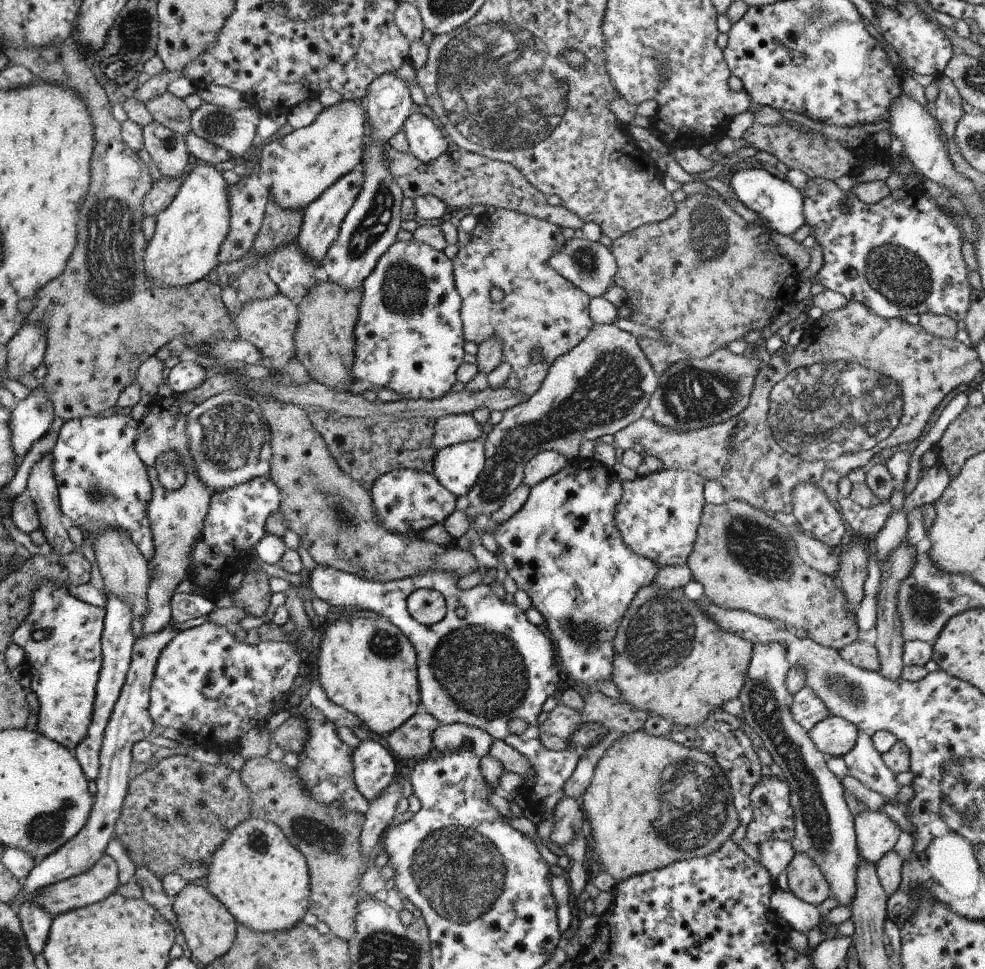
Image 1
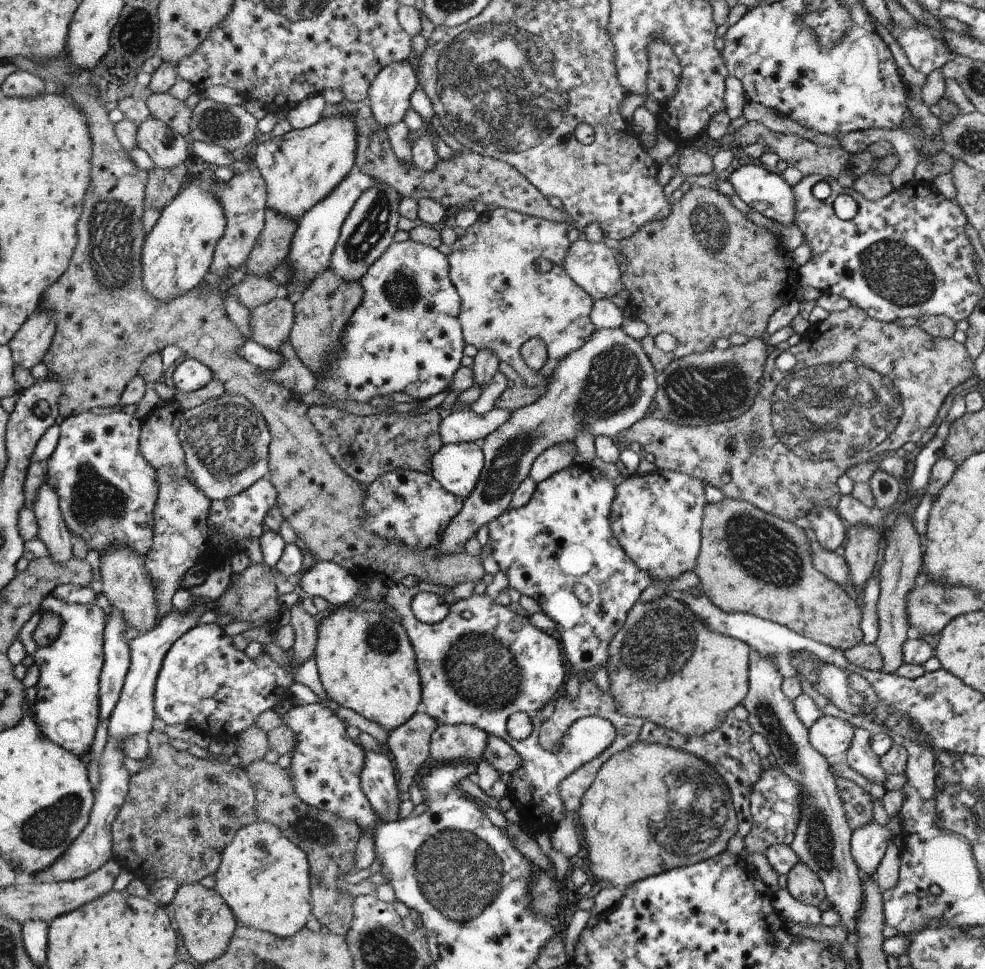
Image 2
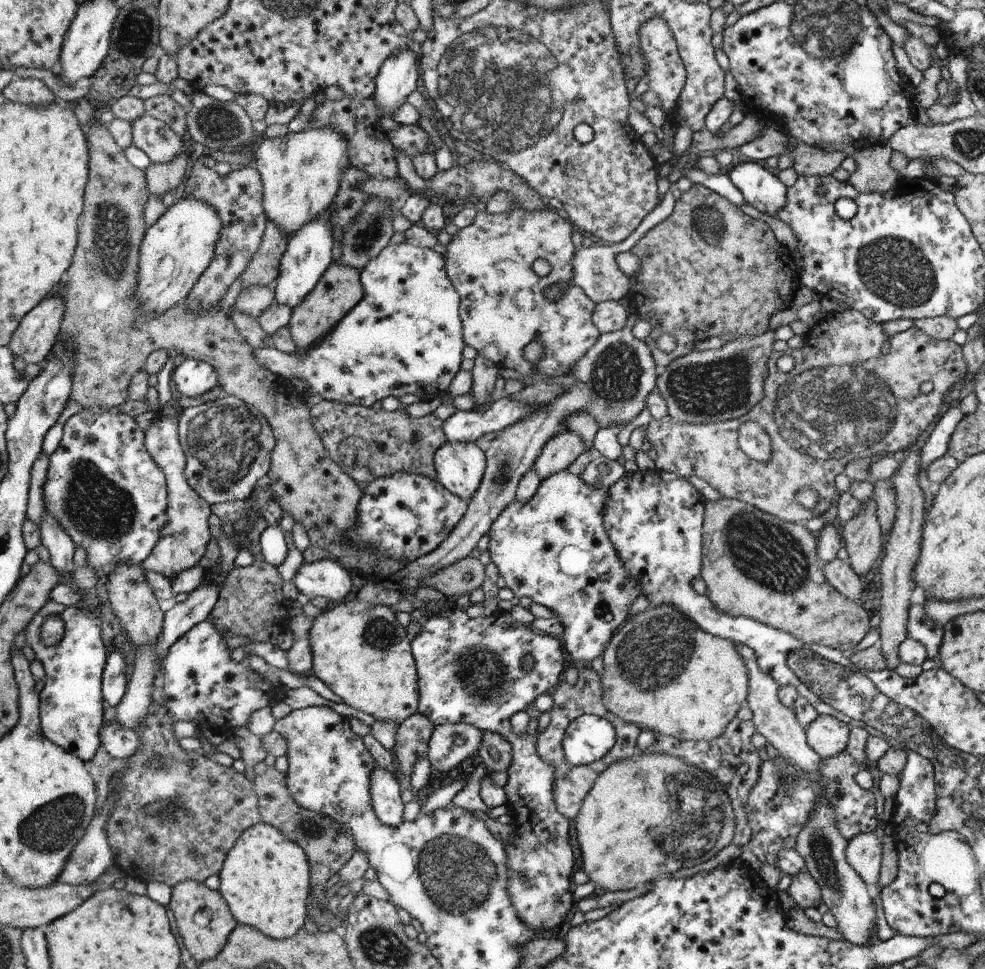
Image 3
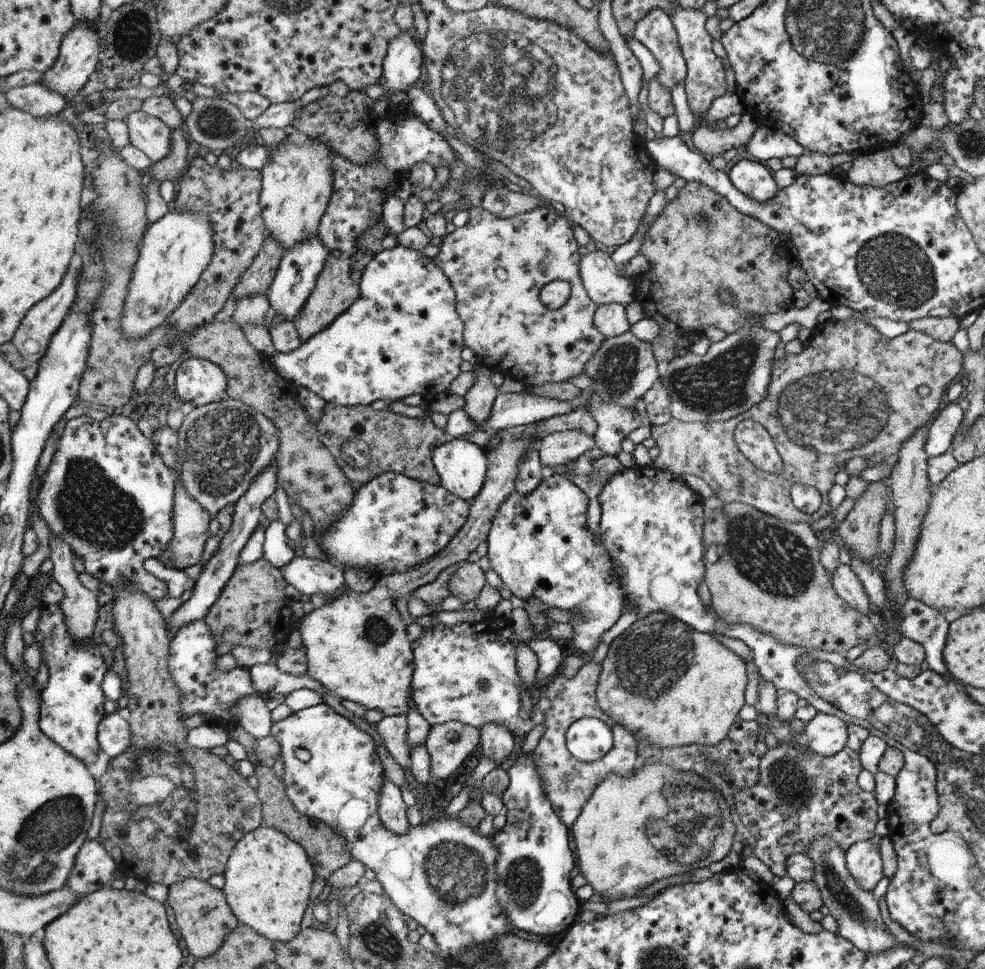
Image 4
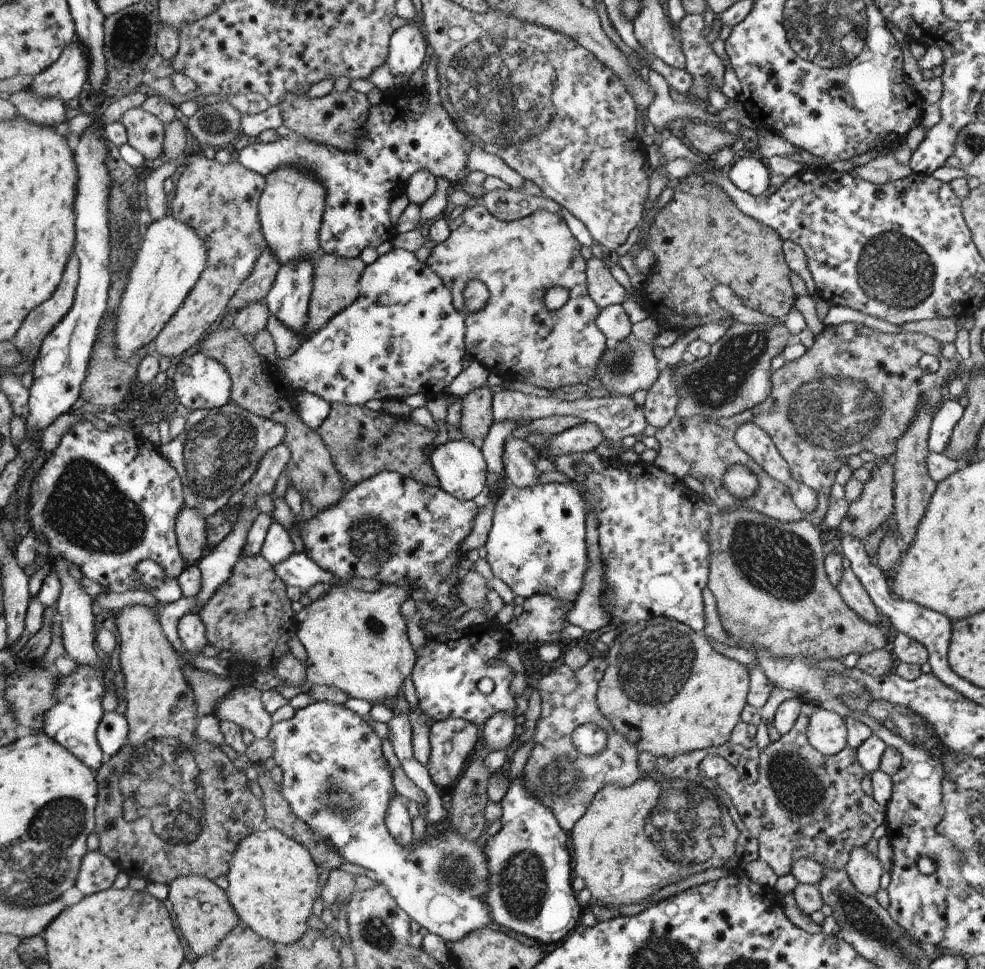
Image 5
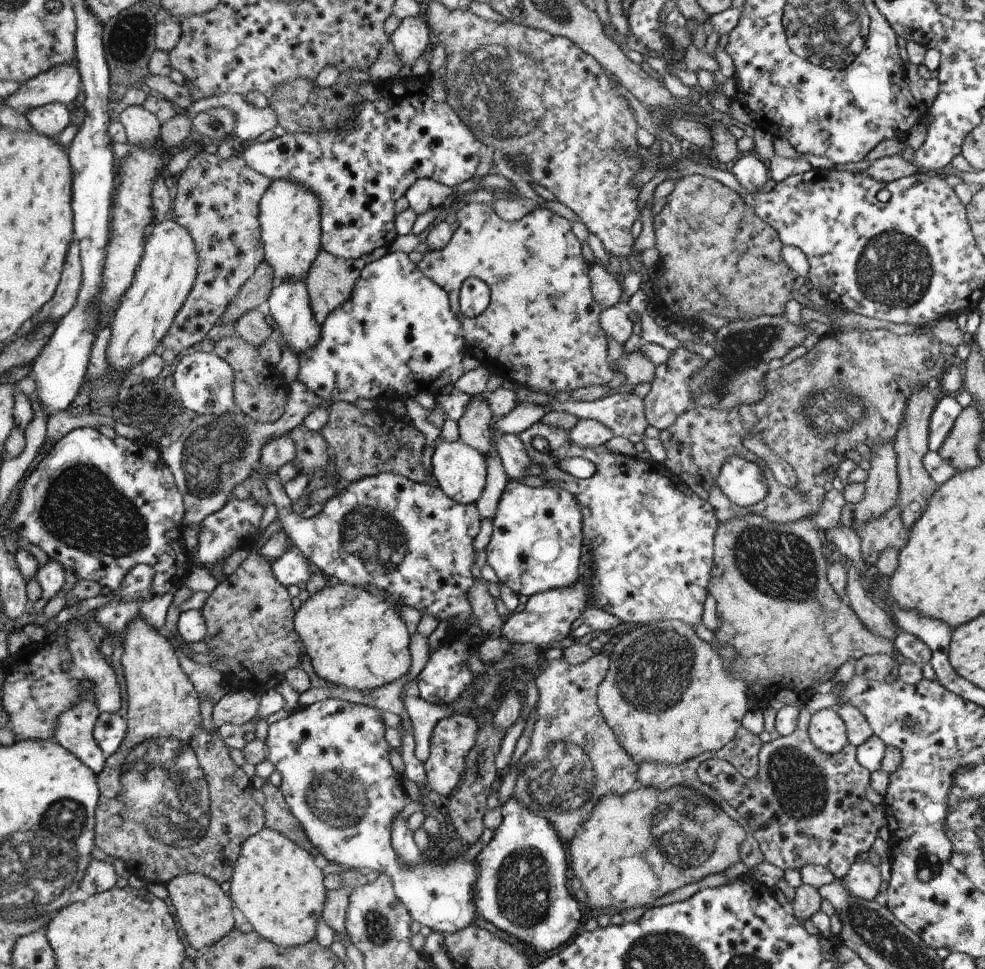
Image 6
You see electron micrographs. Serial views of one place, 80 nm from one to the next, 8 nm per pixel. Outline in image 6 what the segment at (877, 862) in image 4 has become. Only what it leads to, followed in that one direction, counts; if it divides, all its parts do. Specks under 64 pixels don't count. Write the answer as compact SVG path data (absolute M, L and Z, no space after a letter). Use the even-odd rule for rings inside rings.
M856 860L842 880L852 896L867 901L874 901L883 881L878 867L868 860L866 862Z

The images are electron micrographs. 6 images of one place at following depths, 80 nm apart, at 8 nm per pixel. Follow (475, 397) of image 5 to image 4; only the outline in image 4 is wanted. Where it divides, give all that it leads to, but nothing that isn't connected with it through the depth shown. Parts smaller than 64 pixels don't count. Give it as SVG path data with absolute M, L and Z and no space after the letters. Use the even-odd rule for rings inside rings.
M482 363L476 364L476 380L470 387L470 390L463 396L465 404L463 409L468 414L469 419L478 424L484 425L490 410L492 410L492 403L499 396L498 388L490 381L490 375L494 373L488 367L482 366Z

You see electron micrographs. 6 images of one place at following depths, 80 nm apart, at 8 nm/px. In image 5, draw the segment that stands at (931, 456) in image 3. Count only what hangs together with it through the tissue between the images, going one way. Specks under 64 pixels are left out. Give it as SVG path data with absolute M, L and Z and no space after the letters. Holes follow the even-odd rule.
M952 397L952 400L942 402L942 406L931 420L928 444L929 450L935 453L944 453L949 443L952 431L963 415L965 408Z

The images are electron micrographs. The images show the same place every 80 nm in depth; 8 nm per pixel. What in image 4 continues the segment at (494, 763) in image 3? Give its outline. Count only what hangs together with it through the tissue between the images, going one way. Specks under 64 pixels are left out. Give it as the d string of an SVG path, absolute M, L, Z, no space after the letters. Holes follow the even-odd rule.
M488 723L483 727L484 755L494 760L498 766L504 762L506 756L514 750L513 732L503 724Z

